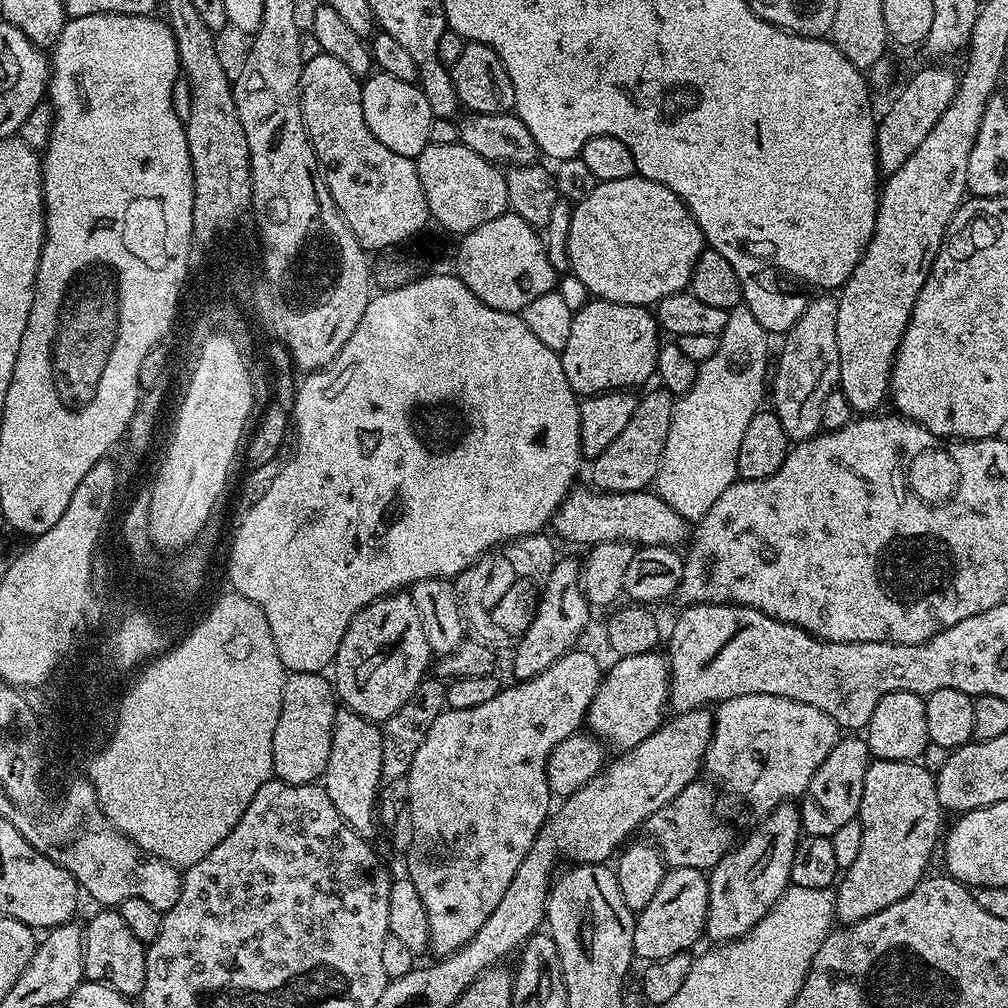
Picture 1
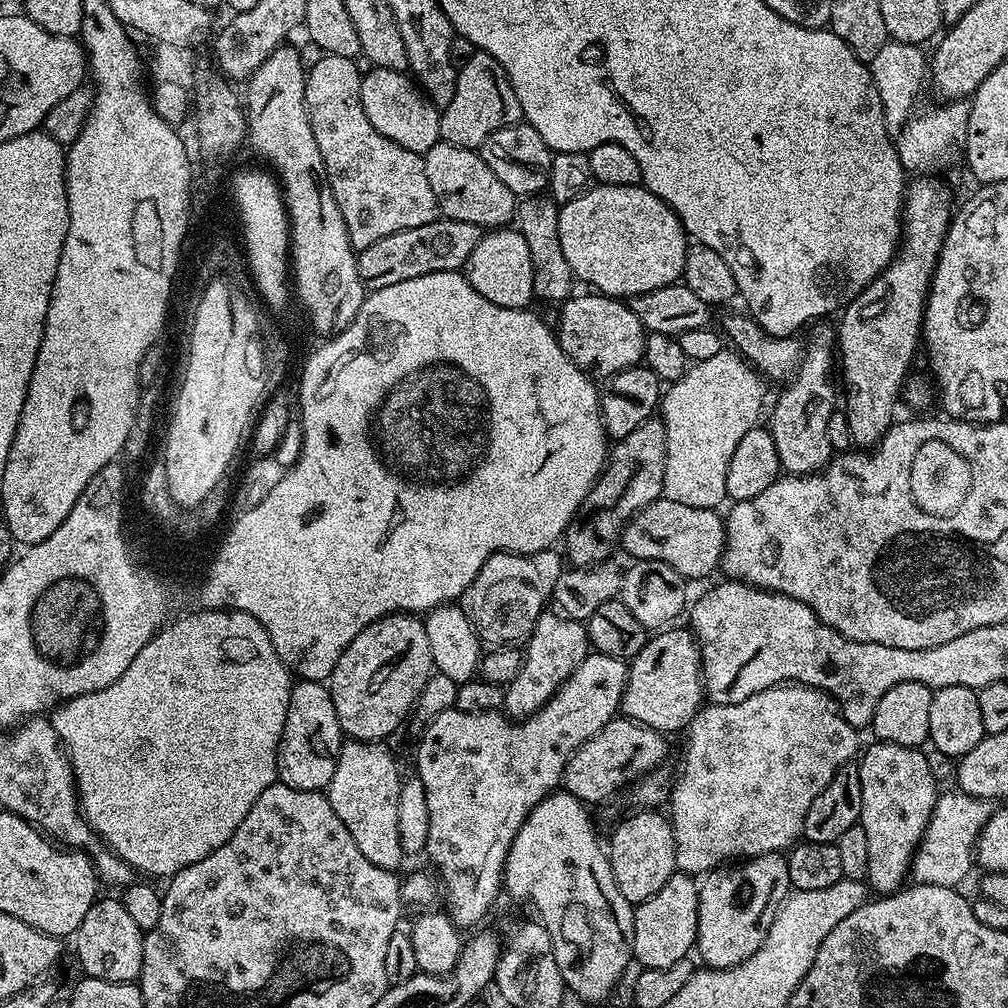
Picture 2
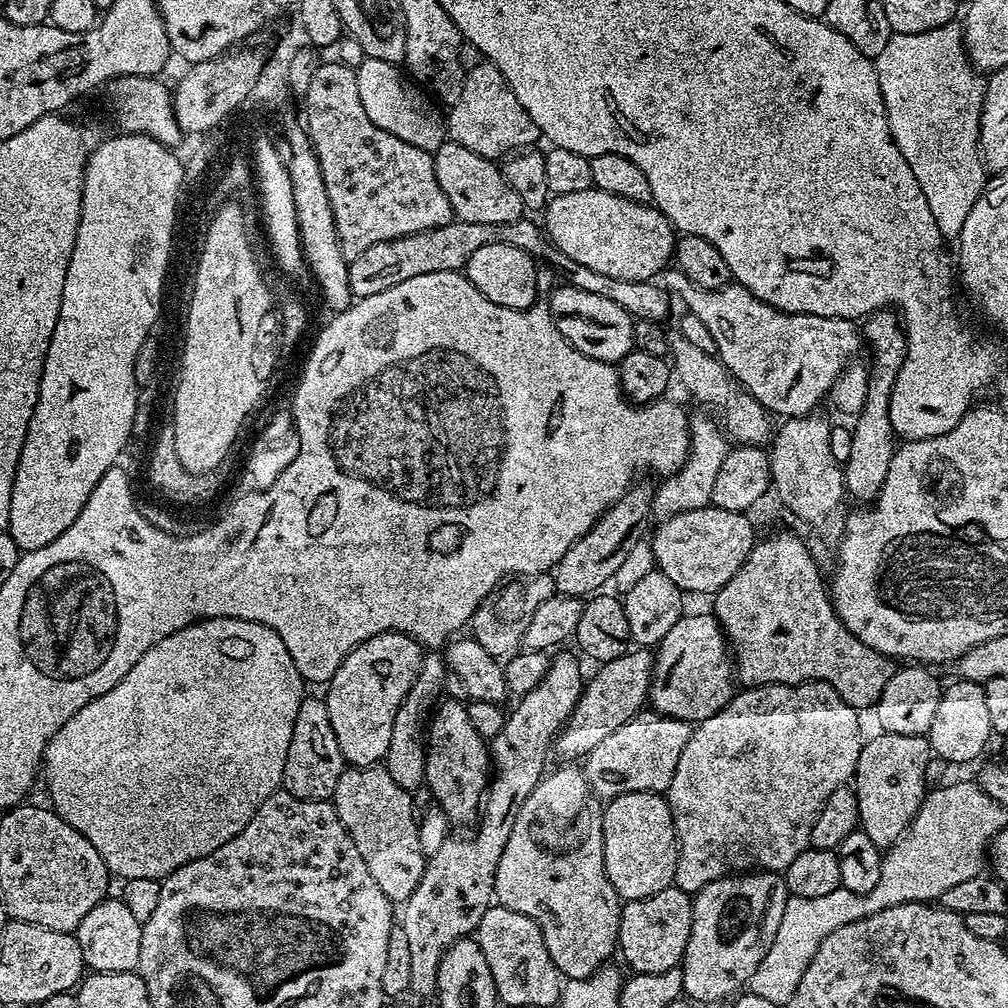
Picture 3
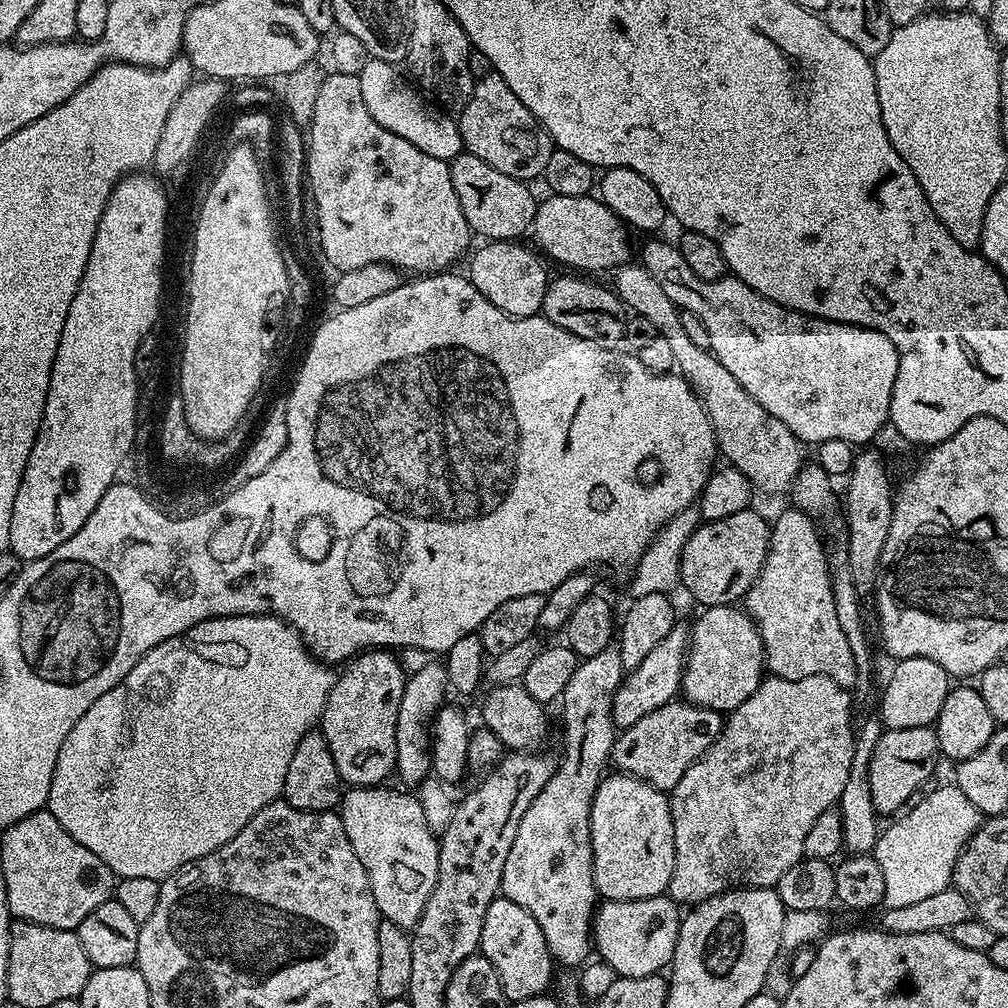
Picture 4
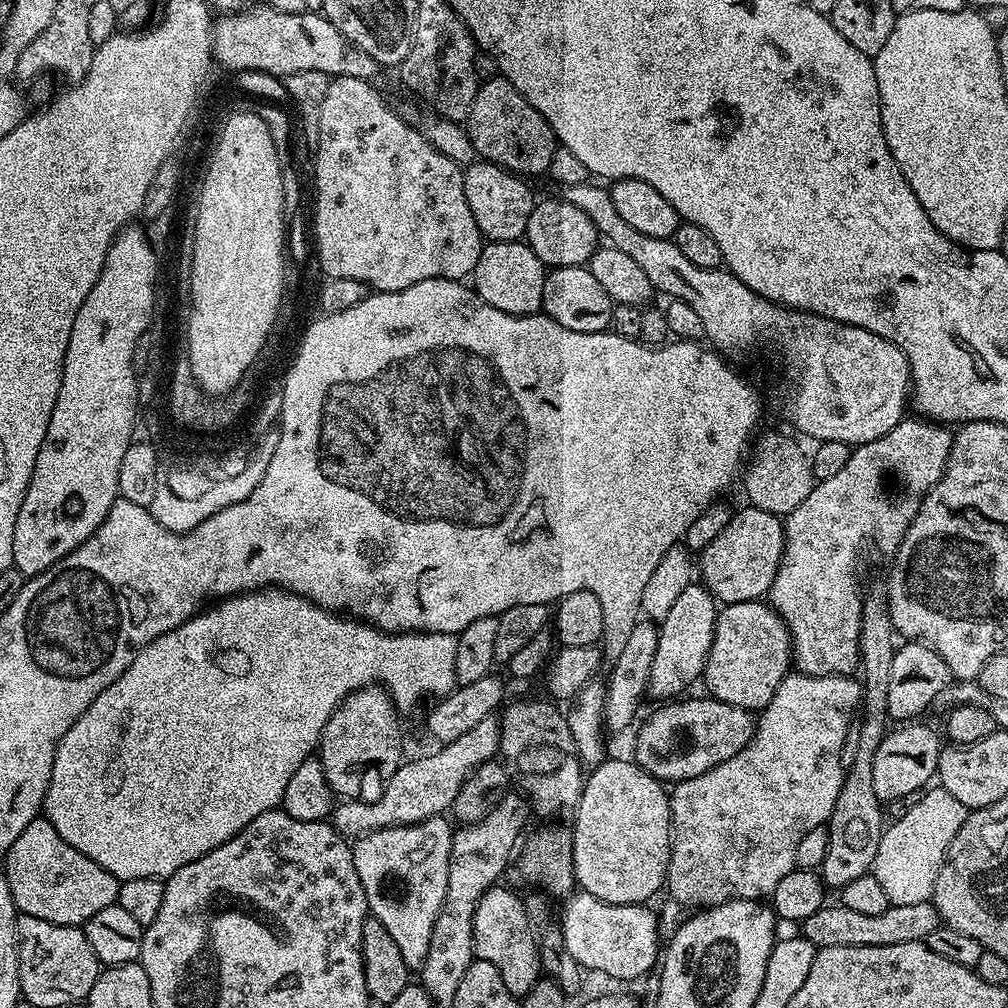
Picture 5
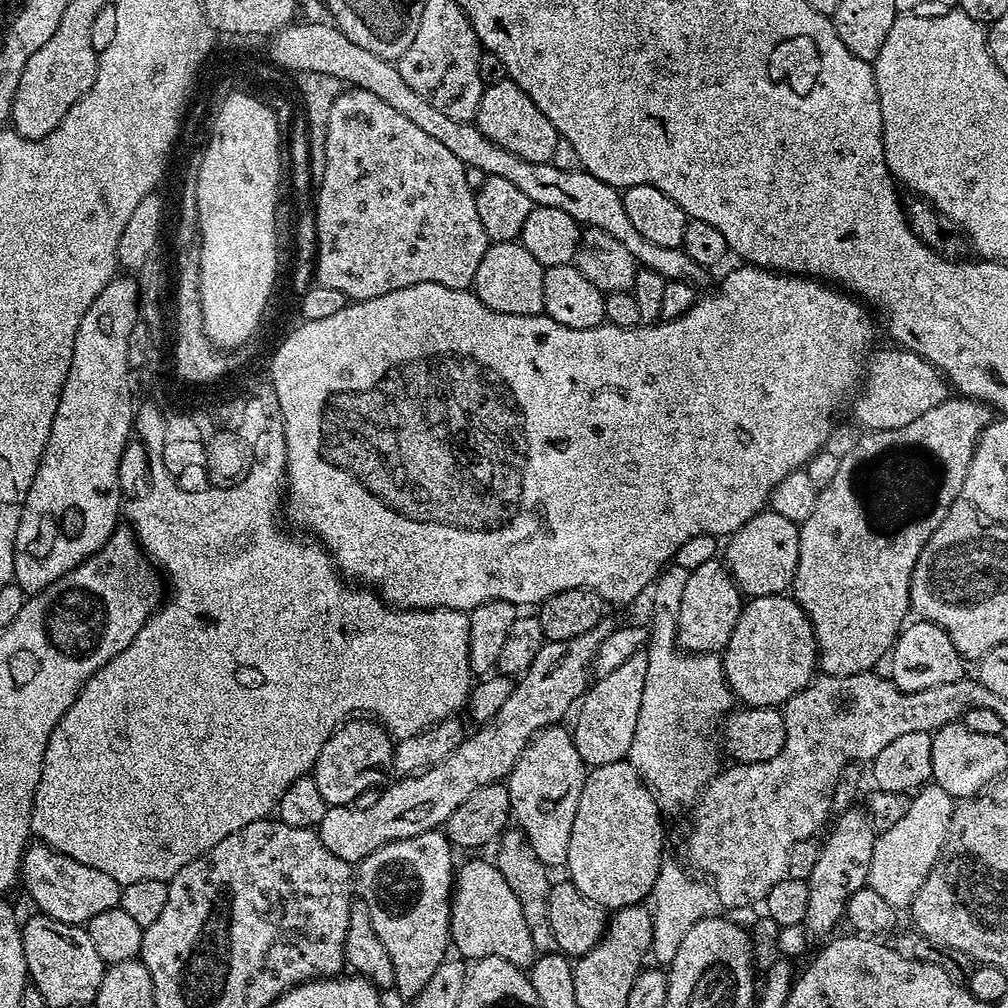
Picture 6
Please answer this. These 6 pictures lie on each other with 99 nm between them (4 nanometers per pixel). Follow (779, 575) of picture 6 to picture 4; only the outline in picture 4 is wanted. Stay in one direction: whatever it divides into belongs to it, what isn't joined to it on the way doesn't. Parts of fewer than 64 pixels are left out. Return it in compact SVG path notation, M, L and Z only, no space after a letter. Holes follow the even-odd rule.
M751 507L725 520L709 520L690 534L680 559L680 584L700 606L713 608L743 601L766 562L772 541L769 521Z

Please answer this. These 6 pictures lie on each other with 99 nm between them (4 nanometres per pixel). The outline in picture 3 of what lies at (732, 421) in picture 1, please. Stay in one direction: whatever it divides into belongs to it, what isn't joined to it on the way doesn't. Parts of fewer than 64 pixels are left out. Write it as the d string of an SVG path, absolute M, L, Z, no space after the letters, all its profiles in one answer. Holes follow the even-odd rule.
M693 419L690 424L688 438L688 457L684 465L663 481L664 485L656 488L656 497L652 500L651 515L657 521L669 520L674 514L682 514L686 510L698 510L709 507L714 494L714 481L718 478L718 470L726 458L730 441L724 435L715 419Z

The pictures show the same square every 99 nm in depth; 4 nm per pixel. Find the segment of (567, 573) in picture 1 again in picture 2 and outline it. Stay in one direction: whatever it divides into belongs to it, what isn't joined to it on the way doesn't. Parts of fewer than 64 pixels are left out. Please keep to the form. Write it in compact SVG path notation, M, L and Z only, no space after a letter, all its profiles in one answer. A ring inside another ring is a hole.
M545 611L538 618L528 643L523 645L518 674L504 688L503 711L509 717L523 718L534 715L588 657L590 645L587 627L579 620L566 620L563 615L551 611Z

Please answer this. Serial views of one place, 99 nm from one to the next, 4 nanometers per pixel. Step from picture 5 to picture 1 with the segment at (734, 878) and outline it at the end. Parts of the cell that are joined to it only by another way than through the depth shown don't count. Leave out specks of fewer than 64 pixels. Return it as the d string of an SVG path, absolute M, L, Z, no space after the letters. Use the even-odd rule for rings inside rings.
M742 694L738 698L721 700L715 705L712 741L704 755L703 771L709 772L713 776L711 779L721 789L724 787L730 795L737 796L759 814L767 814L780 804L803 797L804 791L810 786L810 778L814 778L814 770L826 762L826 754L834 750L841 736L840 725L832 721L830 714L818 710L818 706L774 694Z

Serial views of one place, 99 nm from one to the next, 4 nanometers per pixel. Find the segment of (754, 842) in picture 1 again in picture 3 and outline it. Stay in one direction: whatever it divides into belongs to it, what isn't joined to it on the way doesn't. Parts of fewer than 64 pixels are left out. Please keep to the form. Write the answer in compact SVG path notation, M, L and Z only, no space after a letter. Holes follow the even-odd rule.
M778 872L723 876L695 893L690 942L686 942L682 961L683 995L692 1000L727 1001L735 997L743 989L740 987L751 981L762 958L766 958L766 950L770 950L774 934L778 934L778 922L782 922L788 897L788 887Z

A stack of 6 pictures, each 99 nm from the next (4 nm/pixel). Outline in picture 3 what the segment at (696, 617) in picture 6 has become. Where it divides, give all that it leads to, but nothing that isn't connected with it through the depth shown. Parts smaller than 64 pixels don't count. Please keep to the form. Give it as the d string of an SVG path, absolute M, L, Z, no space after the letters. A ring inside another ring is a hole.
M640 646L625 656L614 658L599 665L592 677L587 677L584 690L580 693L574 710L560 729L554 741L555 751L565 756L565 761L576 762L587 756L598 742L604 741L618 726L630 722L648 704L648 687L652 681L653 653ZM577 759L577 760L576 760Z

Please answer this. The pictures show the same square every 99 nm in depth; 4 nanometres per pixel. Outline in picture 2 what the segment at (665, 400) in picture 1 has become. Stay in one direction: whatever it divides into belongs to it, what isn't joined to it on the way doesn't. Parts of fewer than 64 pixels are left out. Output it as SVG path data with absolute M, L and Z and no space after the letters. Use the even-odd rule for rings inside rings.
M653 418L642 422L642 426L638 426L638 430L630 430L630 434L626 434L626 438L615 441L611 445L610 451L608 453L608 459L604 465L604 471L600 474L600 479L596 481L592 486L592 491L586 494L586 498L582 502L579 512L573 520L568 523L568 528L564 531L562 537L563 543L568 543L568 556L566 552L566 560L571 567L574 568L592 568L595 564L605 563L609 559L608 556L612 551L617 551L618 545L620 543L620 533L625 524L628 523L632 517L637 516L646 506L650 506L650 502L661 499L664 496L664 471L666 470L666 430L664 429L664 421L660 418Z

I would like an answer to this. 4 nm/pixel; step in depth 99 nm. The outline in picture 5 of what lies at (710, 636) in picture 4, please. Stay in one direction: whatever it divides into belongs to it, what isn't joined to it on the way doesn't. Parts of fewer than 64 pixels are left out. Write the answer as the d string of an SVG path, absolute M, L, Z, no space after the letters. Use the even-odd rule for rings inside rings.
M763 599L734 602L723 605L717 611L714 642L710 646L702 684L708 687L705 688L707 695L713 700L721 700L730 706L742 706L749 710L763 710L770 698L774 698L774 692L788 676L793 664L792 633L788 631L788 623L772 609L772 605Z

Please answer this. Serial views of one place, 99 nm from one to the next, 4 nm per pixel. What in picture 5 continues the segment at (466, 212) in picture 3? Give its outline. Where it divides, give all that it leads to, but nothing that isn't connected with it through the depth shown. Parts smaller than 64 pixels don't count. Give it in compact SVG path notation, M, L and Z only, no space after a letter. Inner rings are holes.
M477 159L463 169L466 206L478 222L481 237L489 241L520 240L530 222L530 214L536 209L537 197L532 197L528 189L529 181L514 172L507 172L502 166L491 164L489 160Z

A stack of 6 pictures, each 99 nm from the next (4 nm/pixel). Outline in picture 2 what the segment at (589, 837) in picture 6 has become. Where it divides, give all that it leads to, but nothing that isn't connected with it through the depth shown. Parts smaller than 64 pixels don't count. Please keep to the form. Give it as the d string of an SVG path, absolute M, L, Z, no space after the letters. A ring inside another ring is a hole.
M636 810L633 816L628 816L616 829L612 832L612 841L607 841L606 851L608 861L612 867L614 874L614 882L618 882L618 890L622 890L622 898L626 898L629 904L635 906L646 902L646 898L650 898L654 894L658 894L658 890L662 890L662 886L666 886L666 882L677 871L676 867L676 839L672 833L672 825L667 815L663 816L660 810Z

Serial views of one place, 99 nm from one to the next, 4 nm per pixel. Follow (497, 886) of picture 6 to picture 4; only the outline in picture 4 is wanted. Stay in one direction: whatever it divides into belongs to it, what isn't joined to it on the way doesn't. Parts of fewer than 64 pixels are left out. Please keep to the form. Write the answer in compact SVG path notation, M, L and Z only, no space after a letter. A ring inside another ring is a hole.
M503 898L490 902L490 910L486 910L486 922L482 922L478 952L494 966L502 982L504 998L509 1002L543 996L553 983L554 961L546 946L546 934L542 934L542 926L538 926L530 913L518 906L518 902Z

